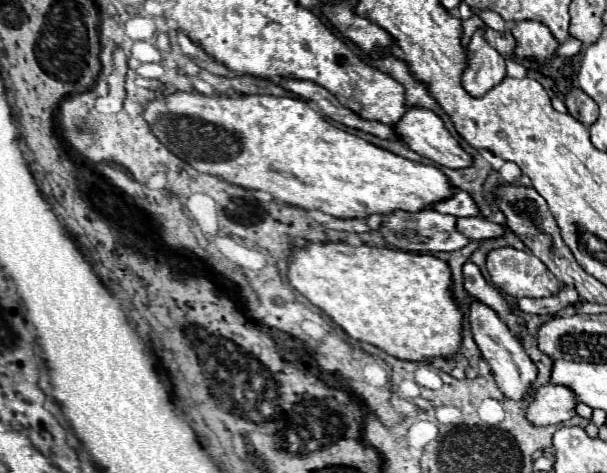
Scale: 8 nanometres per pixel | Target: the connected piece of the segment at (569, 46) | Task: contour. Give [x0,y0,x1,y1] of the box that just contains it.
[550,38,580,59]

